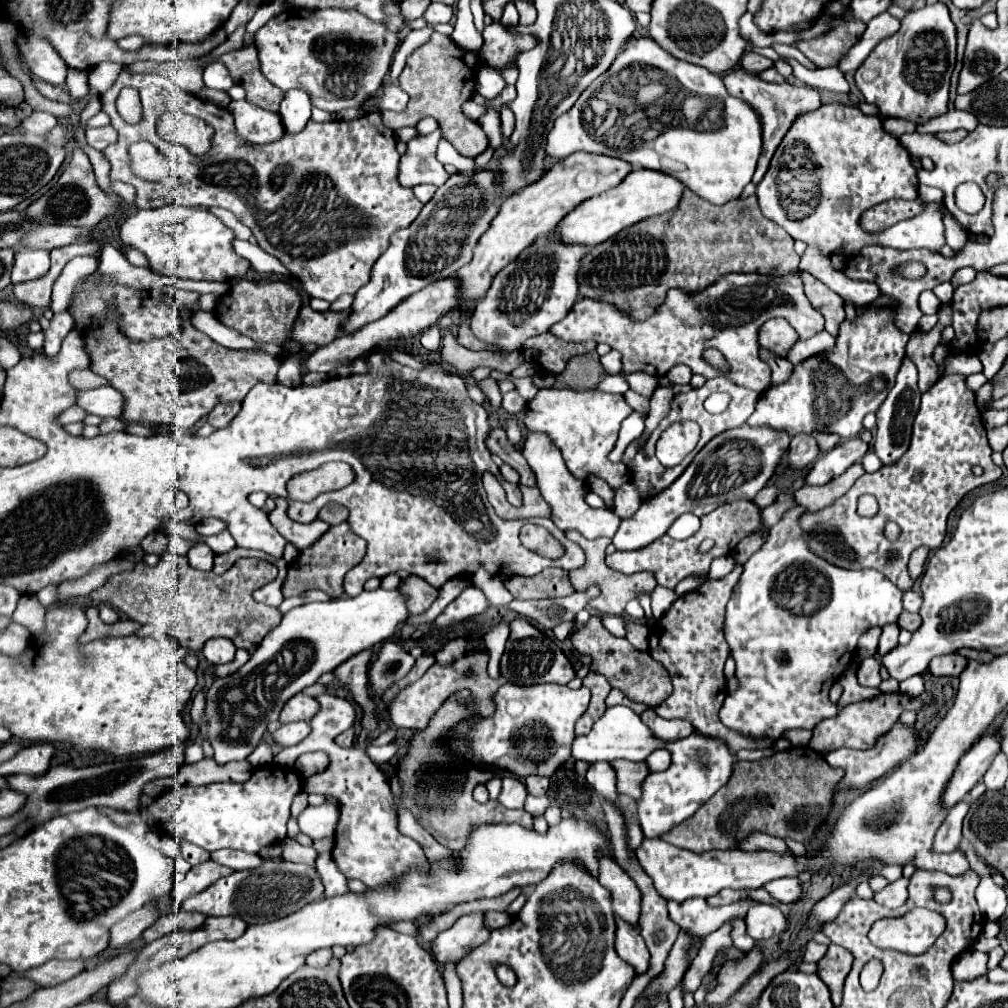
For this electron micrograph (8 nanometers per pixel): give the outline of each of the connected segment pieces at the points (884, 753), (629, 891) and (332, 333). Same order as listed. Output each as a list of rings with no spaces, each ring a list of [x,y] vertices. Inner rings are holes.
[[[896,723],[894,729],[888,731],[878,741],[878,745],[874,749],[866,749],[866,751],[860,751],[860,749],[836,749],[836,751],[830,751],[826,757],[830,757],[832,767],[844,767],[846,769],[846,777],[840,783],[840,789],[842,789],[842,787],[864,787],[864,785],[872,783],[874,779],[878,779],[884,773],[892,771],[914,749],[916,749],[916,729],[914,729],[914,725],[906,727],[902,723]]]
[[[608,857],[600,859],[600,877],[598,881],[612,895],[612,909],[630,925],[638,925],[640,917],[640,889],[636,883]]]
[[[310,305],[300,309],[300,317],[294,323],[294,331],[290,335],[290,343],[318,343],[326,345],[338,337],[338,327],[342,327],[342,319],[346,313],[340,311],[314,311]]]

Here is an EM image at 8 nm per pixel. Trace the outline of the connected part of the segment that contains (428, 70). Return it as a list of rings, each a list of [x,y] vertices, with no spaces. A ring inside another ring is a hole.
[[[432,33],[430,39],[418,47],[406,61],[404,71],[400,73],[400,87],[410,95],[408,109],[394,113],[394,111],[384,111],[382,121],[386,127],[396,131],[400,127],[414,127],[420,119],[424,117],[434,117],[438,121],[438,127],[442,131],[442,137],[448,139],[456,151],[464,157],[476,157],[486,151],[488,147],[488,137],[482,131],[482,127],[468,119],[462,113],[462,105],[472,99],[476,91],[474,77],[482,69],[484,61],[480,55],[460,49],[448,35]]]

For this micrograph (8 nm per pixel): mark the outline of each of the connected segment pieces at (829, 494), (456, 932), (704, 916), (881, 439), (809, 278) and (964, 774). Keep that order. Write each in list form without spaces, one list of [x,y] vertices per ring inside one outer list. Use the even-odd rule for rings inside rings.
[[[854,463],[840,477],[832,479],[830,483],[826,483],[822,487],[800,487],[800,489],[796,489],[794,491],[794,499],[796,499],[796,503],[804,505],[808,511],[820,511],[822,507],[828,507],[838,497],[842,497],[846,493],[846,489],[852,487],[854,481],[862,473],[864,473],[862,465]]]
[[[484,913],[462,915],[450,929],[438,933],[432,941],[432,953],[438,965],[458,965],[472,949],[486,943],[490,929],[484,925]]]
[[[686,899],[686,901],[682,901],[682,903],[670,901],[670,903],[668,903],[668,911],[670,911],[670,919],[672,919],[674,923],[678,923],[680,929],[688,931],[688,933],[694,935],[694,937],[706,937],[706,935],[710,935],[712,931],[716,931],[718,927],[722,927],[726,921],[736,919],[736,917],[744,917],[746,911],[748,911],[750,907],[754,907],[754,903],[758,903],[758,901],[742,899],[742,901],[738,901],[738,903],[734,903],[734,905],[728,905],[728,907],[710,907],[710,905],[706,903],[706,899]]]
[[[906,355],[904,361],[902,361],[902,367],[898,371],[896,385],[888,393],[886,401],[882,403],[882,407],[876,411],[876,417],[878,417],[878,427],[876,429],[878,431],[876,431],[876,437],[874,437],[874,453],[882,461],[882,465],[896,463],[908,451],[908,447],[910,447],[912,423],[914,423],[914,415],[918,413],[918,407],[920,407],[920,391],[918,391],[916,379],[918,379],[916,365]]]
[[[800,271],[802,279],[804,279],[804,291],[806,291],[806,297],[810,299],[812,307],[816,307],[824,319],[826,319],[826,325],[824,329],[830,333],[830,335],[838,335],[838,327],[840,323],[844,321],[844,303],[842,303],[842,297],[838,293],[834,293],[832,289],[828,289],[822,281],[818,281],[814,275],[810,273],[804,273]]]
[[[994,733],[976,741],[972,745],[972,749],[966,755],[962,755],[962,759],[958,761],[958,767],[954,769],[954,775],[950,777],[948,787],[944,787],[942,807],[950,809],[960,799],[964,799],[968,795],[968,791],[984,777],[986,769],[990,767],[992,759],[998,751],[1000,751],[1000,743]]]

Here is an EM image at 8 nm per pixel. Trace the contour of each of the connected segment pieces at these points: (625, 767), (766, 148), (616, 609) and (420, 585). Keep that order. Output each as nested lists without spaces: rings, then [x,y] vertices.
[[[610,761],[616,773],[616,791],[632,797],[638,801],[642,797],[642,783],[650,773],[646,763],[632,763],[632,761]]]
[[[742,69],[730,71],[724,75],[724,85],[728,89],[730,95],[744,99],[746,103],[750,103],[762,117],[762,137],[764,137],[764,145],[762,145],[762,155],[758,159],[758,167],[756,173],[752,177],[754,183],[760,183],[764,173],[768,171],[768,163],[776,151],[776,147],[780,145],[780,141],[784,139],[786,131],[790,129],[790,123],[794,123],[794,119],[798,119],[800,113],[806,111],[814,111],[820,107],[820,95],[816,89],[806,87],[806,85],[790,85],[790,83],[782,83],[782,85],[774,85],[774,83],[766,83],[762,81],[758,75],[750,75]]]
[[[567,531],[566,537],[576,541],[584,553],[586,553],[586,565],[580,569],[569,571],[569,578],[572,585],[576,587],[576,591],[584,591],[588,585],[598,585],[602,589],[602,595],[594,601],[590,601],[590,607],[594,607],[600,613],[610,613],[610,615],[622,615],[624,607],[628,601],[638,599],[640,595],[650,595],[656,587],[654,577],[650,577],[650,573],[636,573],[636,575],[622,575],[610,567],[606,567],[604,557],[606,557],[606,548],[612,543],[611,539],[606,537],[596,538],[594,540],[584,539],[582,535],[578,535],[578,531]]]
[[[408,577],[402,581],[400,589],[408,595],[408,611],[412,615],[422,615],[438,597],[438,589],[426,583],[422,577]]]

